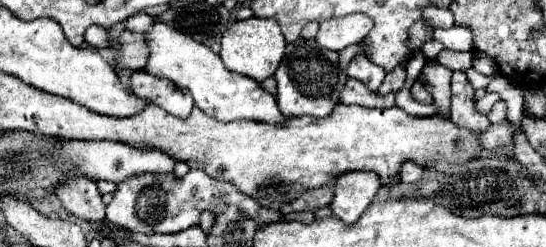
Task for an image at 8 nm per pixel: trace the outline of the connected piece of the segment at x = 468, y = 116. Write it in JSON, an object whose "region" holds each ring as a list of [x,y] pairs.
{"region":[[[454,71],[451,80],[450,119],[455,125],[469,129],[485,129],[489,125],[487,115],[475,109],[475,89],[462,71]]]}

